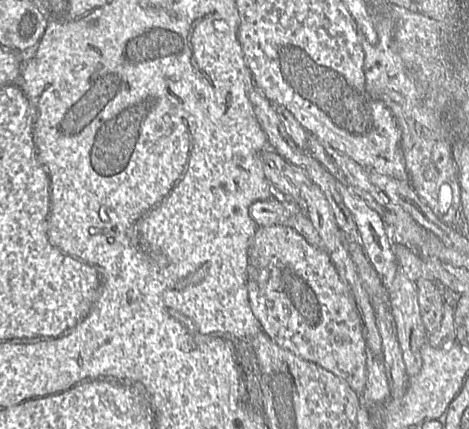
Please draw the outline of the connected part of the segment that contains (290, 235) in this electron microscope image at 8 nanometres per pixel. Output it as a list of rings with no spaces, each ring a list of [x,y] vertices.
[[[289,226],[258,227],[248,248],[247,288],[252,312],[271,340],[298,357],[332,372],[358,394],[363,393],[367,383],[368,348],[359,314],[351,293],[324,249],[309,244]]]

